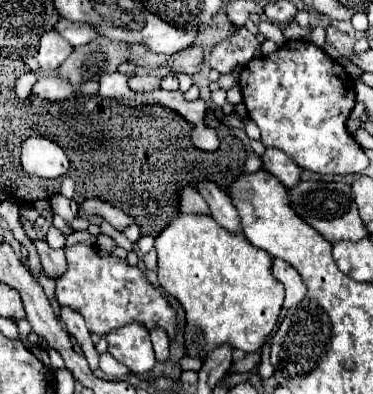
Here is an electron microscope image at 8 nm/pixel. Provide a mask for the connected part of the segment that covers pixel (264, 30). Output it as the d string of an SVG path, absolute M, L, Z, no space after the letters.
M260 22L258 24L258 30L260 30L260 34L264 36L264 38L268 38L268 40L272 40L272 42L276 42L278 46L282 46L284 42L286 42L286 38L284 38L284 34L282 34L282 30L276 26L276 24L272 24L272 22Z

